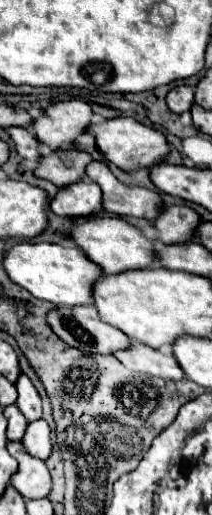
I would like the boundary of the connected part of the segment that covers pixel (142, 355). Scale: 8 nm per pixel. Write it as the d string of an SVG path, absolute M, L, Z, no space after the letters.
M133 343L133 347L127 351L117 351L115 357L127 369L137 371L137 373L145 373L145 375L161 377L161 379L169 379L169 381L185 379L185 373L183 373L183 369L179 369L179 363L175 361L173 355L147 347L147 345L141 345L141 343Z

